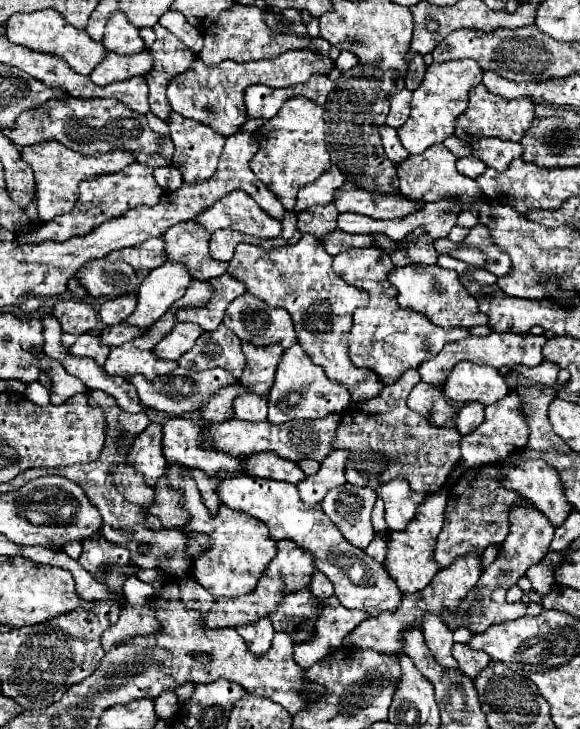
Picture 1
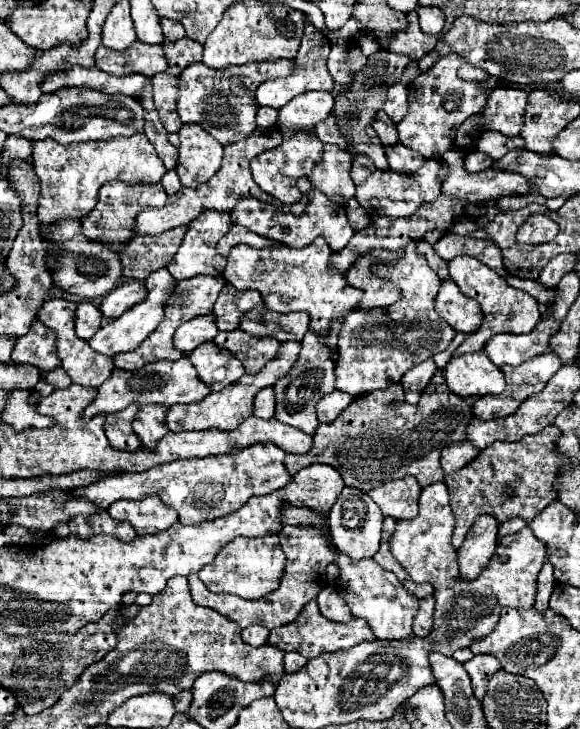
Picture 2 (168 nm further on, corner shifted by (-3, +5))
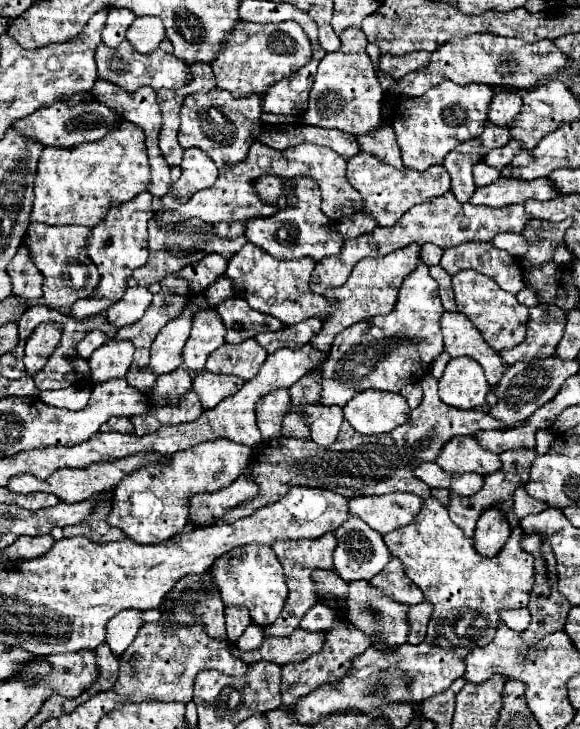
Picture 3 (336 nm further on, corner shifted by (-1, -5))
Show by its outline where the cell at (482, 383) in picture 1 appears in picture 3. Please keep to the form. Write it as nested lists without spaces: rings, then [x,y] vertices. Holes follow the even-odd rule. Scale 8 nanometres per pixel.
[[[452,358],[444,370],[444,376],[438,380],[440,386],[440,398],[454,408],[460,410],[472,410],[486,404],[486,396],[490,392],[490,384],[486,384],[486,376],[482,372],[482,366],[476,360],[470,358]]]

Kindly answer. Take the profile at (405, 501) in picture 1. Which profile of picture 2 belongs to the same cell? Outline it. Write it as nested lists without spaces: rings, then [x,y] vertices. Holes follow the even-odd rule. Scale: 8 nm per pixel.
[[[404,476],[402,480],[386,482],[376,490],[370,490],[368,496],[380,506],[384,516],[394,520],[414,518],[418,514],[418,498],[422,486],[412,476]]]

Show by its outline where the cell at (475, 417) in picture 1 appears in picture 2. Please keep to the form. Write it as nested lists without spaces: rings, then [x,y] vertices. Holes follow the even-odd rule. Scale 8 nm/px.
[[[552,350],[540,354],[538,358],[530,358],[530,360],[522,362],[522,364],[518,364],[518,368],[516,366],[502,366],[502,372],[506,374],[506,384],[508,384],[506,390],[502,394],[498,394],[498,396],[484,396],[484,398],[476,400],[476,404],[474,404],[474,416],[480,418],[480,420],[496,420],[496,418],[506,418],[508,414],[514,414],[524,400],[528,400],[530,396],[534,396],[540,390],[544,390],[544,386],[548,384],[548,380],[560,368],[562,368],[562,360]]]

